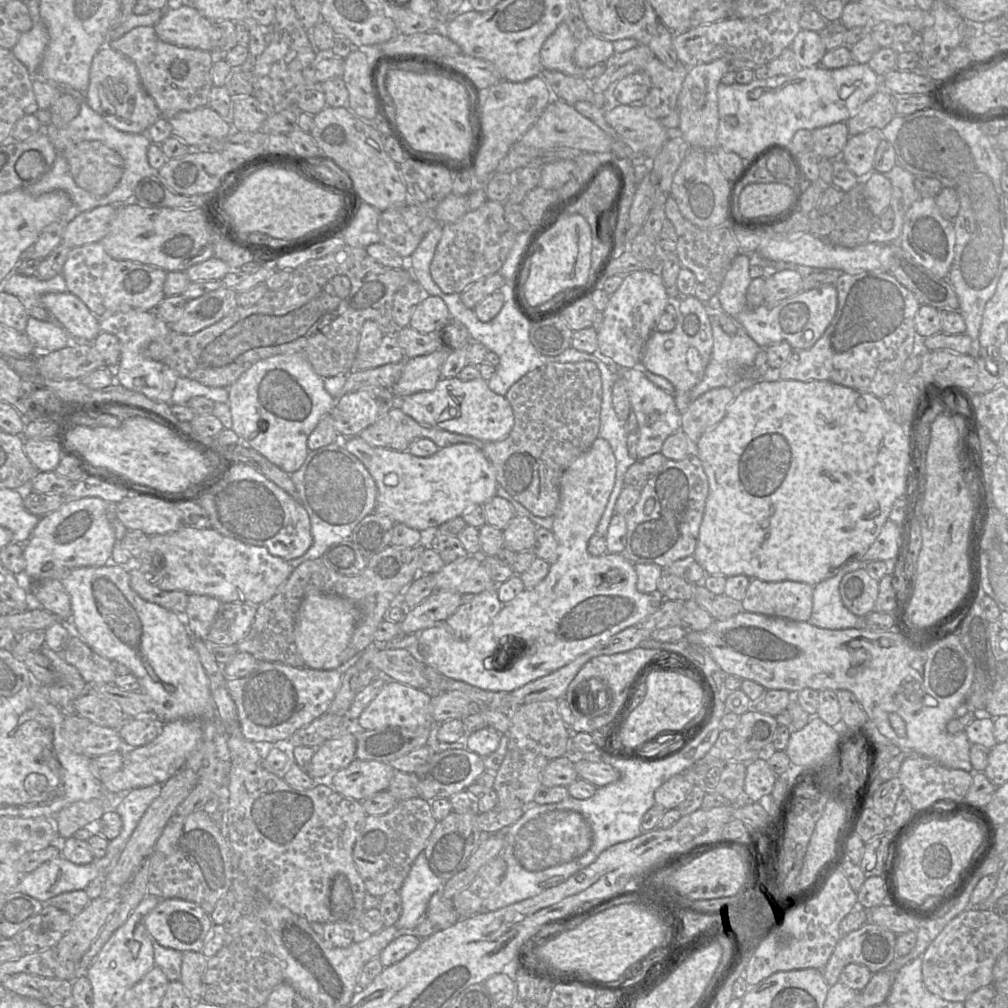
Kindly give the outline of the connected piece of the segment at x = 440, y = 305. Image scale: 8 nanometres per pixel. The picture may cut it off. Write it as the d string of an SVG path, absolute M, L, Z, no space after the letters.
M424 295L414 308L409 326L420 333L427 334L441 328L450 319L445 302L438 296Z

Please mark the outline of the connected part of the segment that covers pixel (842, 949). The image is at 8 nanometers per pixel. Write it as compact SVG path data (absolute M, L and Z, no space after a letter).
M866 922L859 929L843 935L836 944L828 962L821 970L828 986L833 986L839 980L842 969L850 963L866 966L872 974L885 969L896 957L896 934L889 929L873 922Z

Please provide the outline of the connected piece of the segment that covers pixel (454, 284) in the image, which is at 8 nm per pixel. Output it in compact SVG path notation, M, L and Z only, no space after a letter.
M487 200L456 222L443 225L442 237L430 264L433 281L445 294L460 294L482 277L499 272L517 236L504 218L503 203Z

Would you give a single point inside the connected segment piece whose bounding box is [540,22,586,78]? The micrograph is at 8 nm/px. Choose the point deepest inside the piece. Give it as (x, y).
(556, 53)

